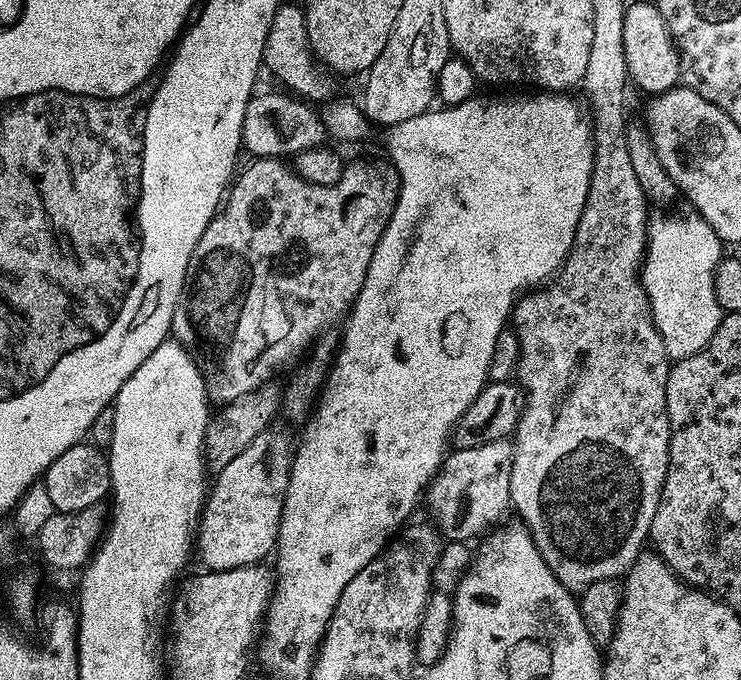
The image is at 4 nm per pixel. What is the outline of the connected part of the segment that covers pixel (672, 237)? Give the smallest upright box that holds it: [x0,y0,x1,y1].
[640,215,722,361]

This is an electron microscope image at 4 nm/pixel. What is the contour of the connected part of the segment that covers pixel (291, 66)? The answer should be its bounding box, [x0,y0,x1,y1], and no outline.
[263,3,337,102]

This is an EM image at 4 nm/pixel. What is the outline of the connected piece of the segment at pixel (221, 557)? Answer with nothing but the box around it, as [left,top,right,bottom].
[194,426,294,572]

